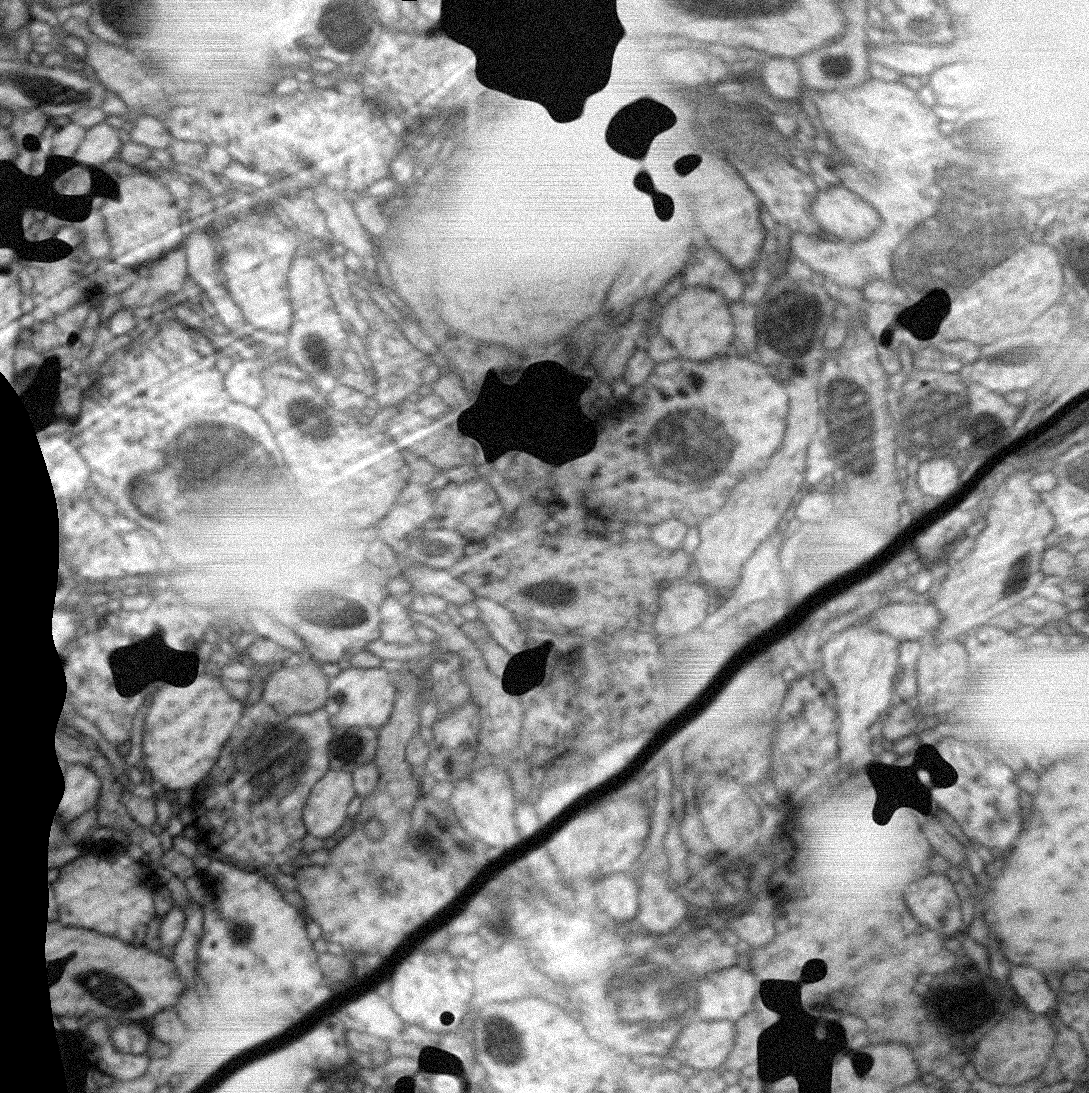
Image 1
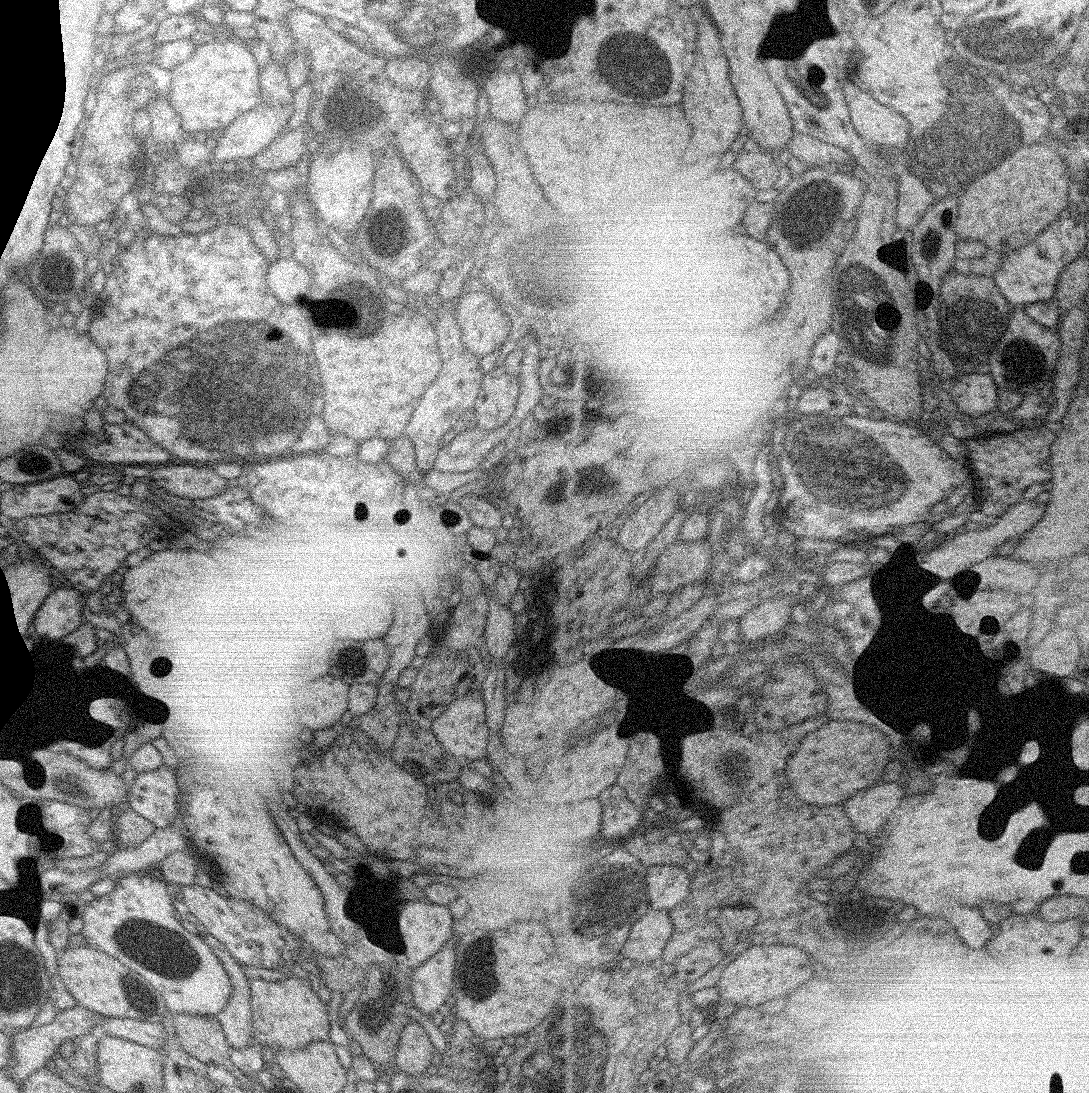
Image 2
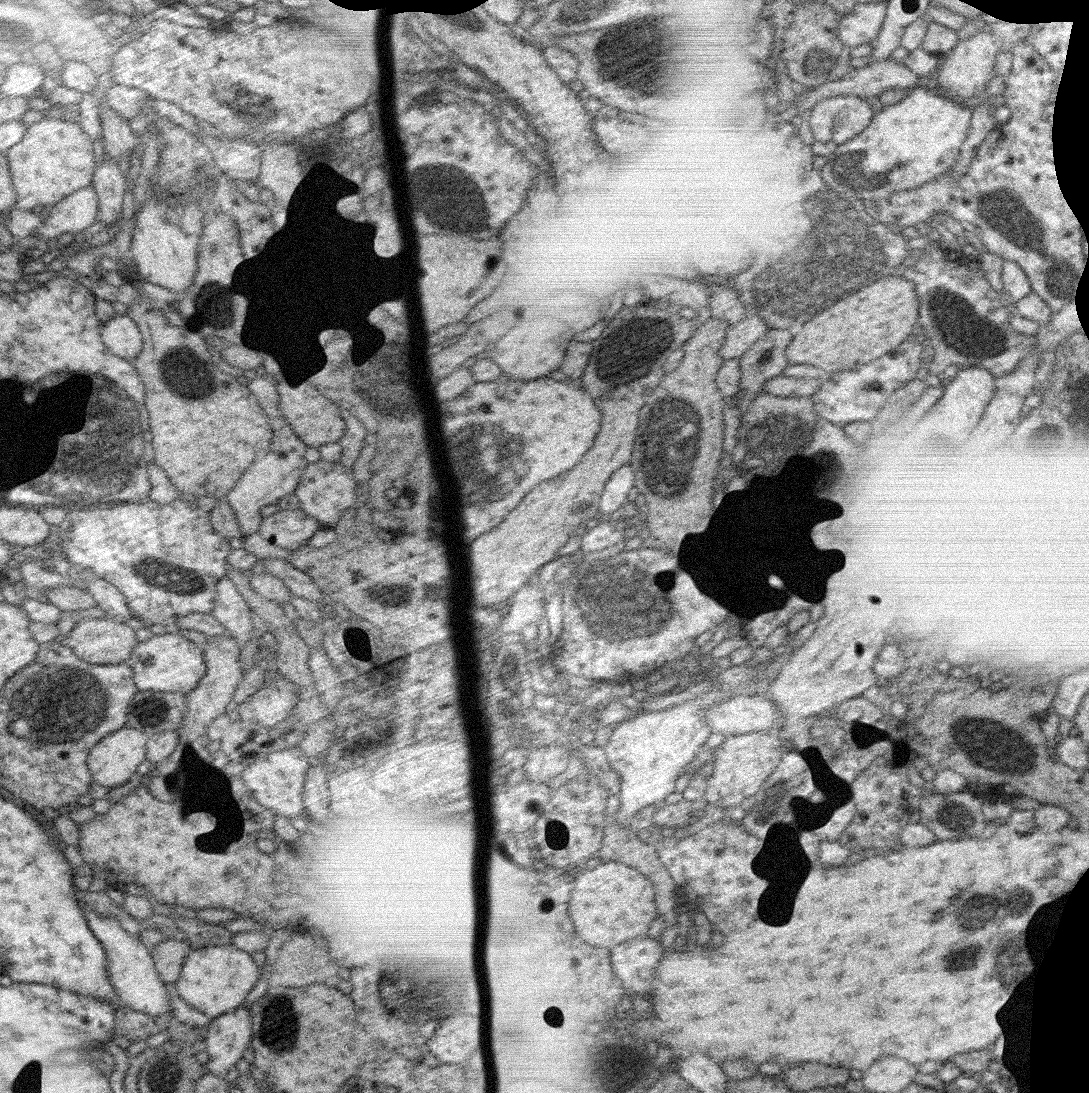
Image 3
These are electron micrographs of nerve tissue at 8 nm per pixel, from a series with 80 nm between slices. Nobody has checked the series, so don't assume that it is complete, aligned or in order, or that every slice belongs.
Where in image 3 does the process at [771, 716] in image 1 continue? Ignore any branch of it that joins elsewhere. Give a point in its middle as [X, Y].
[546, 763]

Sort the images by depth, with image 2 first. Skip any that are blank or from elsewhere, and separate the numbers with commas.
2, 3, 1

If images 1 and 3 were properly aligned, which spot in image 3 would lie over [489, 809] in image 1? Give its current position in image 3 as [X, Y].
[283, 786]

